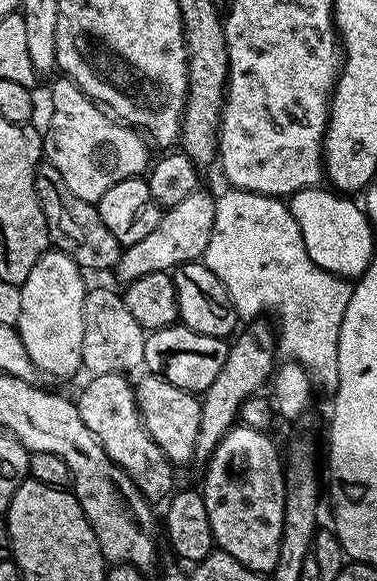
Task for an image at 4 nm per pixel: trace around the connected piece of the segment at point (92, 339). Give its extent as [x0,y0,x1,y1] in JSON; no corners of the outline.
[82,290,145,375]

